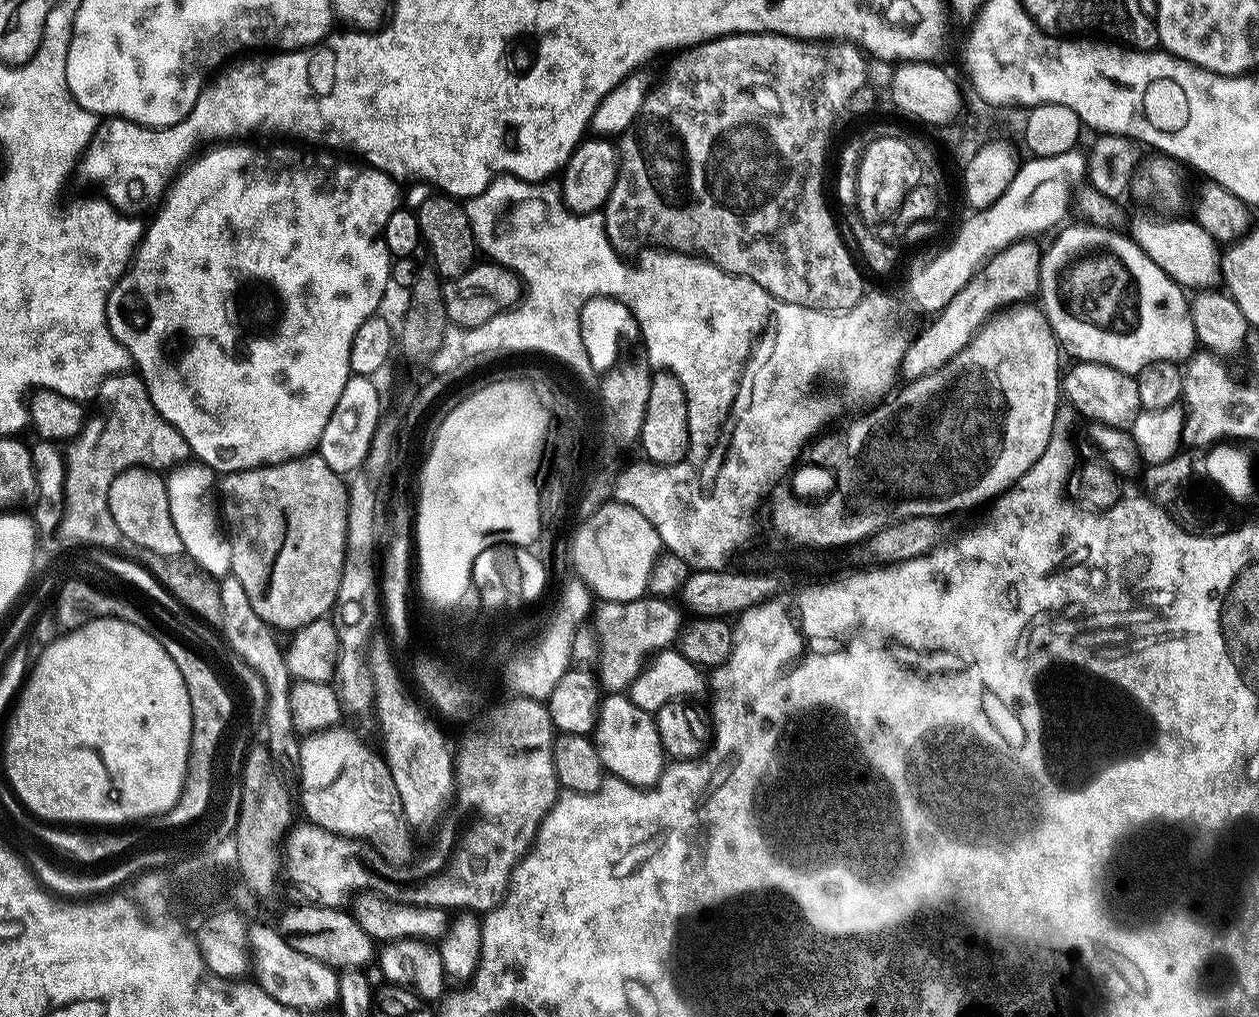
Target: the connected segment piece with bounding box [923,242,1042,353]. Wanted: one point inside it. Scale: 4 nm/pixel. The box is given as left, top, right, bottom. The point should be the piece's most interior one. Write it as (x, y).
(1011, 275)

